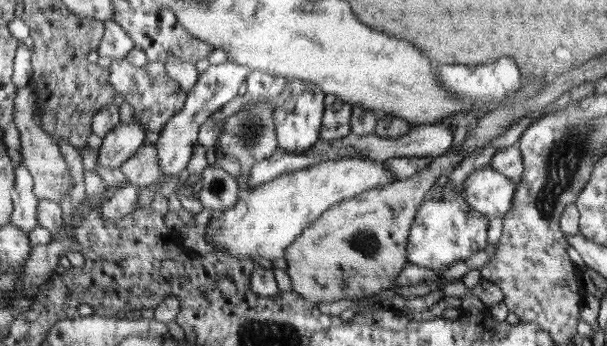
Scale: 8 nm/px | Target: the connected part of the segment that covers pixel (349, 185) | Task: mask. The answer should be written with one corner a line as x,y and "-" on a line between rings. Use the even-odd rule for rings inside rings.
348,157
346,159
330,159
313,165
308,169
298,170
260,184
247,191
246,197
238,200
238,203
227,209
219,211
212,216
212,220
206,227
207,239
215,243
215,248
235,255
239,259
253,259
262,265
268,265
271,261
284,258
287,249
297,240
298,236
316,221
324,212
330,210
333,205
340,204
344,200
363,194
369,189
385,186
398,180
395,179
391,169
384,168
383,161
364,159
363,157

